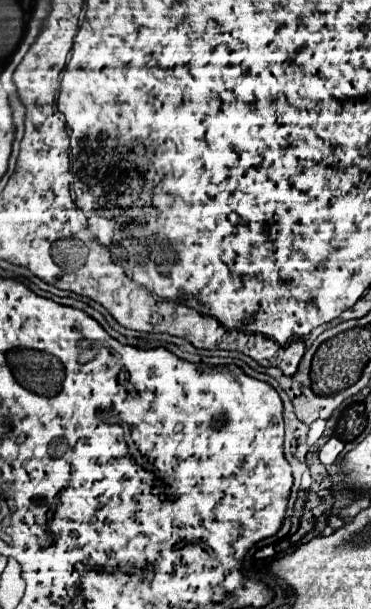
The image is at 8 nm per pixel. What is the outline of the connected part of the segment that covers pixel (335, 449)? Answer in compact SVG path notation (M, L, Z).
M332 437L326 445L322 445L322 449L320 449L320 461L324 465L332 465L338 459L338 455L342 453L342 449L344 449L344 443L338 441L336 437Z

